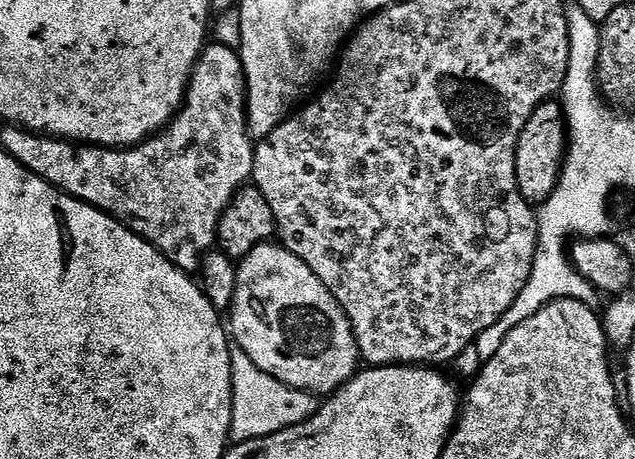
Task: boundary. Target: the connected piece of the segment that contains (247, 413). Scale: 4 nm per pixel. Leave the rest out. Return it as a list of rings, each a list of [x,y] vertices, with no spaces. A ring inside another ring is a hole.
[[[233,346],[230,350],[230,366],[232,367],[232,430],[231,439],[236,442],[245,440],[261,440],[270,434],[278,434],[290,426],[298,426],[306,422],[318,411],[321,401],[313,393],[298,390],[294,386],[286,386],[286,382],[278,382],[266,370],[258,370],[254,362],[242,351]]]

